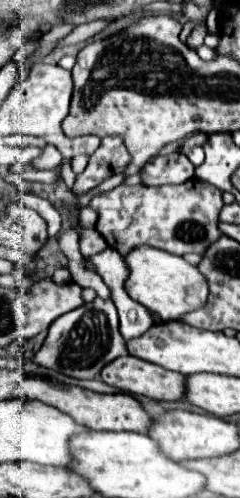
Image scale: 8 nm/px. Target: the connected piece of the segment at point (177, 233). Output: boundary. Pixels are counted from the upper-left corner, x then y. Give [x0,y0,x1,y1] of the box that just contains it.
[90,178,224,256]

